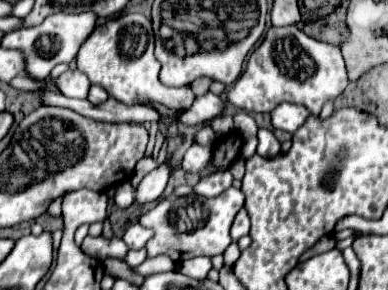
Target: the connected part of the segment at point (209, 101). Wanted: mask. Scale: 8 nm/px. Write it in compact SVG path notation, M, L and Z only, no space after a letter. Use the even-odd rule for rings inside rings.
M207 93L203 97L195 97L193 105L185 111L185 117L189 125L203 125L219 117L221 113L223 113L223 99L213 93Z

